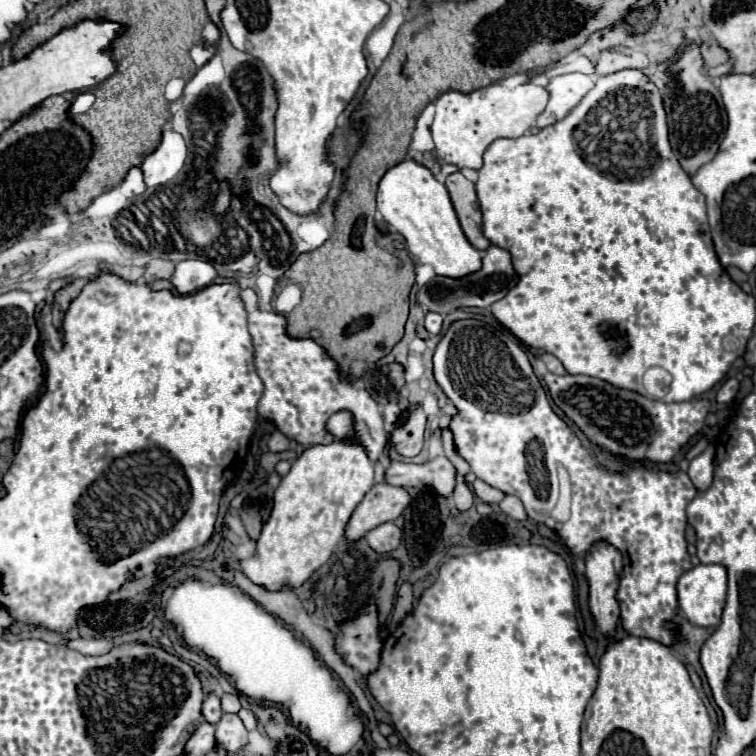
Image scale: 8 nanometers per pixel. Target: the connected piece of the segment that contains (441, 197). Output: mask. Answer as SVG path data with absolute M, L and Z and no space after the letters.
M403 160L387 170L379 182L377 210L389 230L405 236L407 248L419 260L419 264L433 266L435 274L453 276L459 280L461 276L481 270L481 252L473 248L463 234L447 188L437 182L425 166L413 160Z

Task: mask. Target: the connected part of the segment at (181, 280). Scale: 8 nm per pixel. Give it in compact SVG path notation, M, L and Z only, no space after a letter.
M183 260L175 266L175 272L171 276L171 284L175 290L183 296L195 294L203 288L207 288L215 280L217 272L209 262L203 260Z

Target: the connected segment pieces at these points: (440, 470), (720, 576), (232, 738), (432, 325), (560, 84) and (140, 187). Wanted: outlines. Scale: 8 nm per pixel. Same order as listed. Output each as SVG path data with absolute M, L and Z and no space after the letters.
M437 456L425 464L409 464L393 460L385 470L385 482L393 486L427 484L441 496L449 496L455 488L455 468L445 456Z
M699 564L677 582L679 610L697 626L717 626L727 596L727 570L721 564Z
M223 714L217 724L215 736L217 736L219 746L225 748L227 752L237 752L249 742L247 728L243 726L243 722L237 714Z
M427 312L425 316L425 328L429 330L429 334L439 334L441 332L441 326L443 326L443 316L437 314L437 312Z
M561 74L549 80L545 90L549 92L549 104L537 118L537 128L545 128L565 118L573 106L595 86L595 80L585 74Z
M131 168L123 180L123 184L119 186L121 194L125 194L127 198L135 198L139 194L145 192L145 184L143 184L143 174L139 168Z

